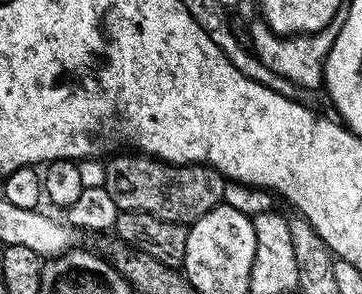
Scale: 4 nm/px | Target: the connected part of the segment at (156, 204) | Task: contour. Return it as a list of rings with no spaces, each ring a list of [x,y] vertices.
[[[116,153],[104,167],[103,187],[114,197],[114,205],[121,211],[141,211],[162,217],[171,223],[191,225],[210,209],[225,202],[226,180],[213,167],[194,163],[163,163],[143,153]]]

